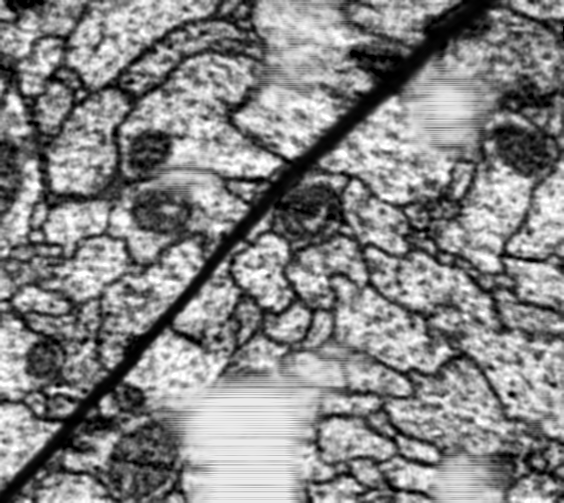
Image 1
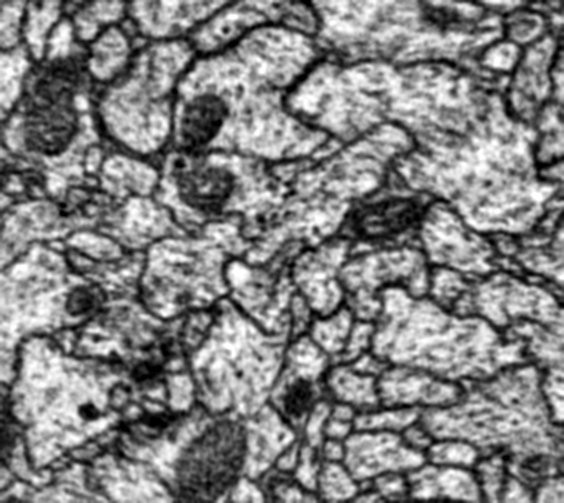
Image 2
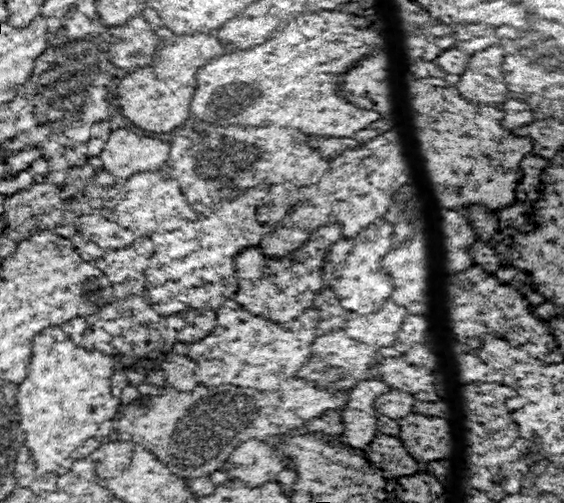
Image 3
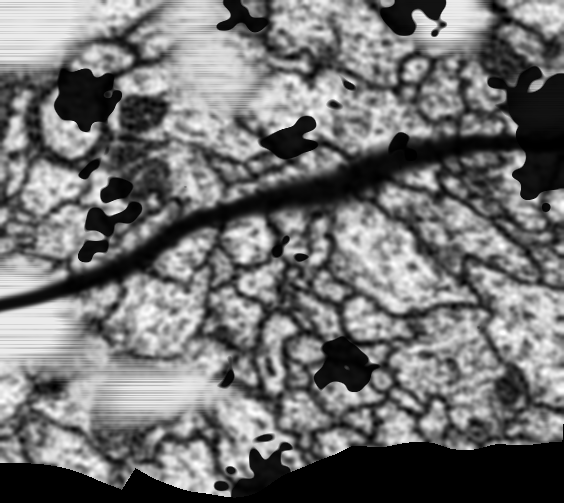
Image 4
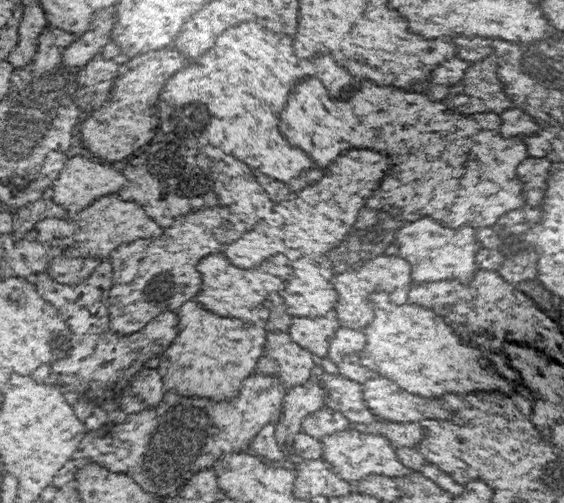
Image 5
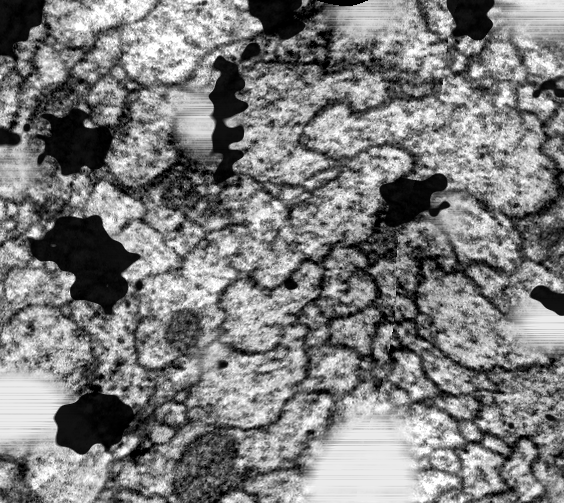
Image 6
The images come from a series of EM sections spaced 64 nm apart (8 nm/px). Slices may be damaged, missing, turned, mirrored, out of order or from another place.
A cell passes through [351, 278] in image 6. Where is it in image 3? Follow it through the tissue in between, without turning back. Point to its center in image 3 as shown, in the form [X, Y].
[355, 267]

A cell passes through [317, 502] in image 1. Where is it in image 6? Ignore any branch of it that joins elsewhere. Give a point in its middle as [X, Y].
[421, 489]

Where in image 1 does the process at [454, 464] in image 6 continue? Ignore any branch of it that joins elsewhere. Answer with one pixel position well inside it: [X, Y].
[365, 469]

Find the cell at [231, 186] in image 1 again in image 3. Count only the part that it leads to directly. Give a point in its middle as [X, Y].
[333, 147]

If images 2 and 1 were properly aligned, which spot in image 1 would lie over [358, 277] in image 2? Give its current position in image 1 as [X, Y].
[307, 268]

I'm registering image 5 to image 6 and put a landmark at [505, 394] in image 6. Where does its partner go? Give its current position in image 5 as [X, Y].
[462, 427]

